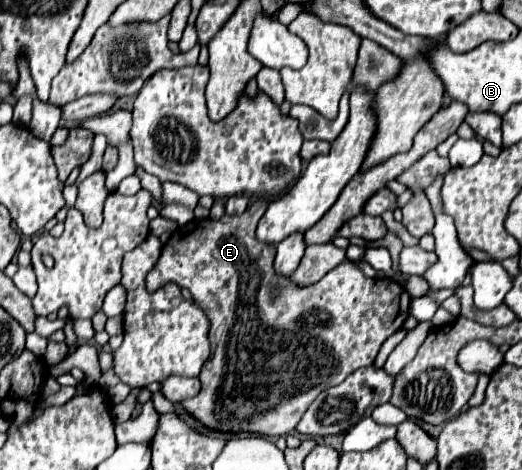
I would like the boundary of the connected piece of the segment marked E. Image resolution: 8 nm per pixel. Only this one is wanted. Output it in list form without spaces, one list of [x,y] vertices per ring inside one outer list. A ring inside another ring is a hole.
[[[259,198],[257,202],[253,202],[243,214],[239,216],[223,216],[219,220],[193,220],[181,228],[177,228],[171,238],[167,240],[167,244],[163,246],[163,252],[161,252],[161,258],[157,260],[157,264],[151,268],[151,272],[147,274],[145,278],[145,286],[149,292],[155,292],[159,290],[161,286],[165,286],[167,282],[173,282],[177,286],[183,286],[191,292],[193,296],[193,302],[209,316],[211,320],[211,330],[209,330],[209,340],[211,340],[211,358],[205,362],[201,374],[199,374],[199,380],[201,380],[201,390],[195,398],[189,398],[183,402],[183,408],[187,410],[187,414],[191,414],[195,420],[199,420],[199,424],[209,430],[209,432],[215,432],[215,434],[225,434],[225,432],[231,432],[231,434],[237,434],[237,432],[251,432],[251,434],[259,434],[259,436],[287,436],[289,432],[295,430],[299,418],[305,414],[305,410],[309,408],[309,404],[323,392],[323,390],[329,390],[337,384],[341,384],[349,374],[353,374],[357,368],[363,368],[363,366],[371,366],[375,362],[375,356],[381,348],[381,344],[391,336],[395,334],[403,322],[407,320],[409,316],[409,304],[411,304],[411,296],[407,294],[407,290],[389,280],[389,278],[381,278],[381,280],[369,280],[363,276],[361,268],[355,264],[355,262],[343,262],[339,264],[335,270],[331,270],[327,276],[323,276],[319,282],[315,284],[309,284],[309,286],[297,286],[291,278],[285,278],[281,274],[275,272],[273,268],[273,260],[275,260],[275,246],[273,244],[263,244],[255,238],[255,230],[257,230],[257,222],[259,218],[265,214],[267,210],[267,200],[265,198]]]

